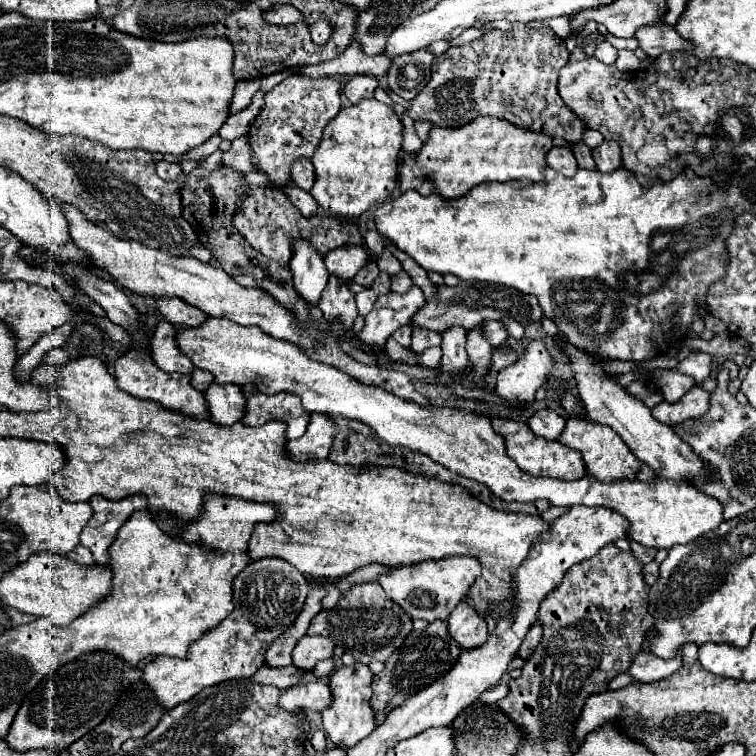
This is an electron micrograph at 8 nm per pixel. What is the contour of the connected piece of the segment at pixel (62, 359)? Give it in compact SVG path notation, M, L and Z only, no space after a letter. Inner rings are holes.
M58 347L58 349L52 349L52 351L48 351L46 353L46 359L42 359L42 363L50 363L50 365L66 365L68 361L70 361L70 357L68 357L68 353L62 349L62 347Z

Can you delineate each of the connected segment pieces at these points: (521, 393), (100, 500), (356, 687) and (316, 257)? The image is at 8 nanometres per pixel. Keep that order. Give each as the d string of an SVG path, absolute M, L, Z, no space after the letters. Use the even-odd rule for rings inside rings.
M542 339L526 345L524 353L510 367L504 367L496 379L496 393L510 401L512 407L532 403L536 391L546 383L554 367L552 355Z
M94 495L90 505L94 515L80 533L80 543L92 551L96 563L104 565L104 551L114 543L118 529L130 519L132 513L148 509L148 503L144 495L132 495L122 501L110 501L106 497Z
M354 663L350 667L340 665L330 673L328 687L330 687L332 703L326 711L322 711L322 725L336 747L346 747L346 749L354 747L360 739L368 737L374 731L376 723L372 717L372 709L368 705L372 695L372 687L370 687L372 677L374 677L372 671L362 663Z
M294 241L290 271L294 275L294 287L302 295L302 299L310 305L316 305L330 273L326 271L324 257L316 251L316 247L312 247L310 241Z

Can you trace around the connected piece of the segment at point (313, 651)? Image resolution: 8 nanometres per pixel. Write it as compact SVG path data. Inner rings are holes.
M302 637L294 651L292 651L292 665L302 669L302 671L312 671L312 667L322 661L332 657L334 643L326 637Z

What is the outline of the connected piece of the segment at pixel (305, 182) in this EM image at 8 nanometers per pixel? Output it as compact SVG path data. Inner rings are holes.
M298 159L298 163L294 163L294 167L292 167L292 179L300 189L310 191L312 183L314 183L314 165L312 165L312 161L310 159Z

